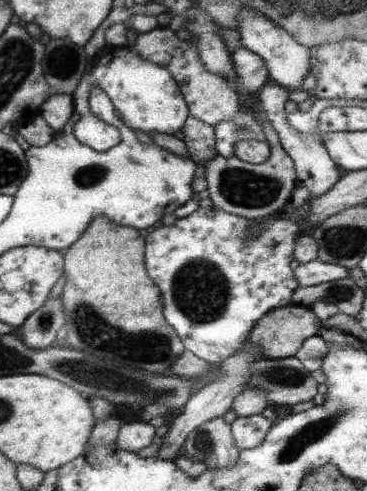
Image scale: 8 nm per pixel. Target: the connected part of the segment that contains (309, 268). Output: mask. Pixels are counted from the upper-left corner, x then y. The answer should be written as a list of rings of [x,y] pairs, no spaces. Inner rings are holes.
[[[318,259],[300,264],[294,269],[294,276],[300,288],[307,288],[322,282],[348,277],[348,268]]]

